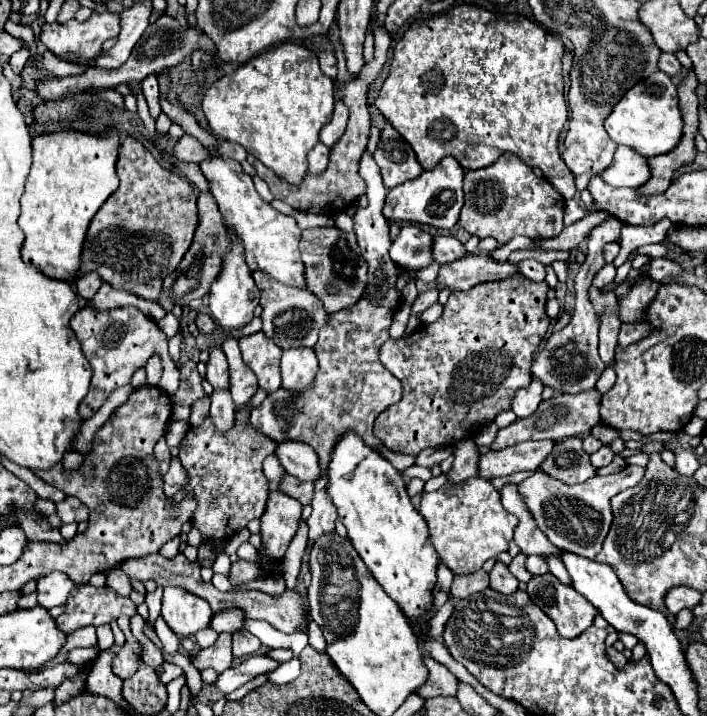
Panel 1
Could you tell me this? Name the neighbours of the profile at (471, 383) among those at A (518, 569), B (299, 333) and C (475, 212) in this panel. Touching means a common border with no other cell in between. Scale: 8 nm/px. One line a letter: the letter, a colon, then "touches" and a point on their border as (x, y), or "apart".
A: apart
B: apart
C: apart

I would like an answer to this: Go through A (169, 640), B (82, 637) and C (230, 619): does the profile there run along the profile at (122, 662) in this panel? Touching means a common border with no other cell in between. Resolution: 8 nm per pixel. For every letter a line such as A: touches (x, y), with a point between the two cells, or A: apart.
A: apart
B: apart
C: apart

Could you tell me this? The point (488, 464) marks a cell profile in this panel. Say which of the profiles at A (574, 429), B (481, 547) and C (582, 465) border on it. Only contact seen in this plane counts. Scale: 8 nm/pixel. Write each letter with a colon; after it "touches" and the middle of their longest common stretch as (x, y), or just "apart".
A: touches (522, 442)
B: touches (484, 478)
C: touches (547, 455)

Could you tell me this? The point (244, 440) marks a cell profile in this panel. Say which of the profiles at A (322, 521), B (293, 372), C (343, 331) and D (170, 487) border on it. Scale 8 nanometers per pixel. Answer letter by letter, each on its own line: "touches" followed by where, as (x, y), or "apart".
A: apart
B: apart
C: touches (260, 430)
D: touches (185, 474)

